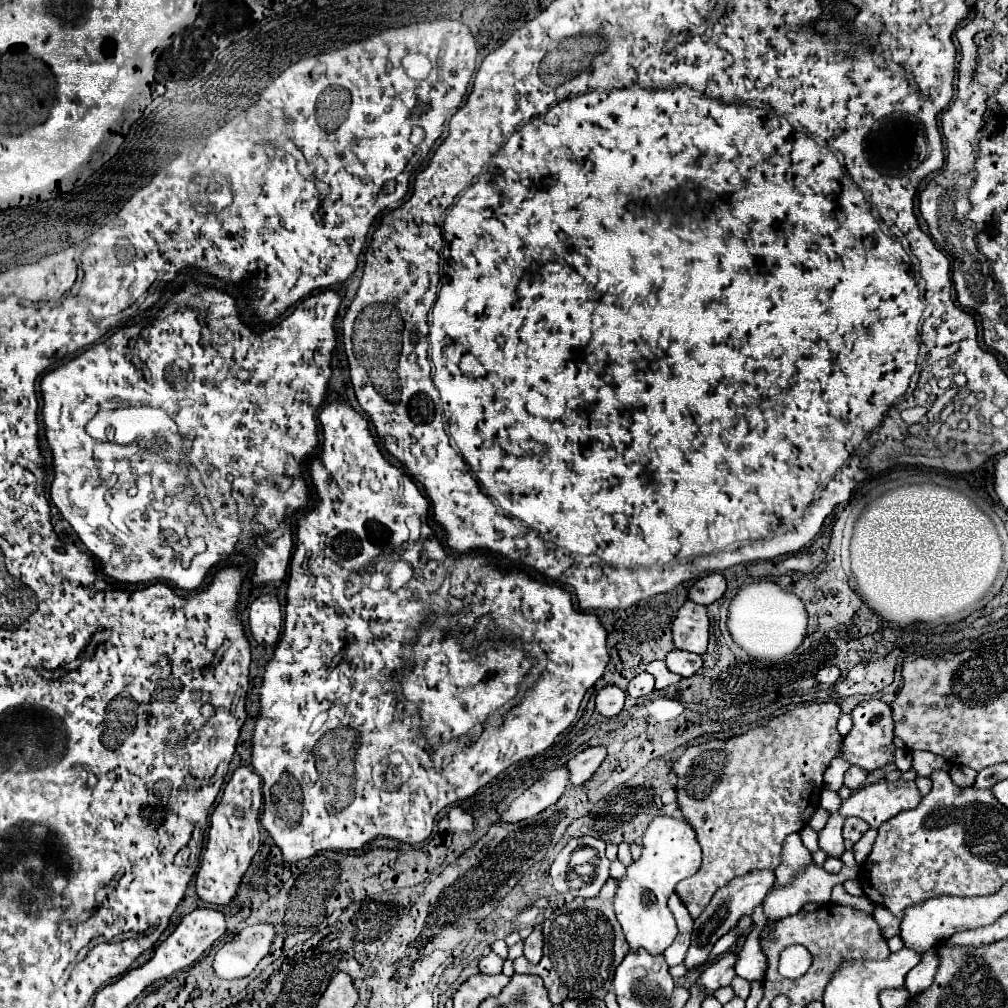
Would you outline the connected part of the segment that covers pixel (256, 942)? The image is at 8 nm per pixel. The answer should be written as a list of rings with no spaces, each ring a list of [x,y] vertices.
[[[260,922],[250,928],[244,928],[234,936],[232,942],[226,942],[214,956],[214,972],[220,978],[242,978],[248,976],[256,964],[270,952],[276,938],[274,924]]]

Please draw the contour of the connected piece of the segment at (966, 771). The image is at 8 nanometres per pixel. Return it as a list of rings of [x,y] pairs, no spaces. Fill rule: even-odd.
[[[954,764],[952,768],[950,768],[950,778],[958,784],[958,786],[972,786],[974,784],[974,780],[976,780],[976,770],[972,770],[972,768],[968,768],[968,766],[958,766],[958,764]]]

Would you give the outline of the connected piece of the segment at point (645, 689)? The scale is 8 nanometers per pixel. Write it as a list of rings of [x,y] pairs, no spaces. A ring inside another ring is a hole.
[[[640,672],[640,674],[628,684],[628,694],[634,696],[634,698],[638,698],[638,696],[646,696],[646,694],[652,694],[654,684],[656,684],[656,680],[654,680],[652,674],[648,674],[648,672]]]

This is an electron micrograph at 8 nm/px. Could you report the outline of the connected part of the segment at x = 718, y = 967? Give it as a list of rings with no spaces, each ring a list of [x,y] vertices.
[[[729,953],[728,956],[720,958],[716,964],[712,964],[710,968],[706,968],[706,972],[702,972],[702,976],[698,978],[698,986],[702,988],[704,998],[712,998],[718,988],[732,986],[732,980],[736,978],[734,970],[736,960],[737,955]]]

